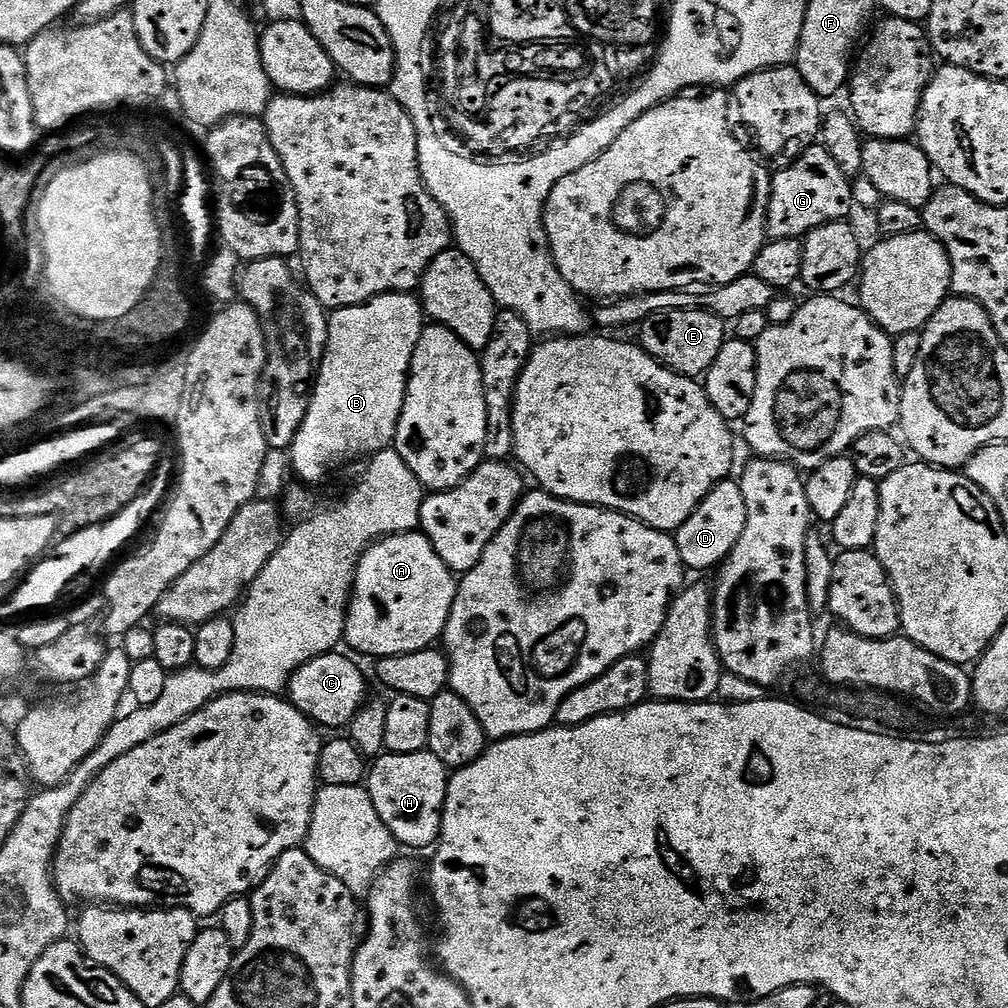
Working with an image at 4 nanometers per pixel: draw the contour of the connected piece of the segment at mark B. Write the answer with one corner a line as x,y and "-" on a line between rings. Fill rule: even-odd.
387,292
368,300
365,304
355,304
349,308
337,308
329,315
328,341
326,342
324,357
320,363
320,373
317,374
316,382
312,385
312,397
310,398
310,406
306,410
306,418
302,418
302,426
298,426
298,434
294,434
294,442
290,449
290,468
299,483
305,486
320,484
331,472
338,471
347,460
360,460
363,456
371,458
383,448
393,447
398,430
398,418
402,414
404,395
408,389
408,372
412,369
412,355
418,346
418,338
424,327
426,327
424,309
419,299
407,292

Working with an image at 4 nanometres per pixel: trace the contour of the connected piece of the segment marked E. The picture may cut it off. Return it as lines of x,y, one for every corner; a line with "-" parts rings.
679,308
650,314
638,325
638,343
644,351
651,354
660,364
665,364
679,376
703,377
714,358
718,358
718,350
722,350
726,339
725,321
719,320
713,312
705,312
698,308

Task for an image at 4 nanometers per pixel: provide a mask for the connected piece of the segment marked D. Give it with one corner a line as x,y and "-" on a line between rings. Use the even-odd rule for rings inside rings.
732,478
719,480
710,490
710,494
706,494
706,498
702,498
702,502
694,510
694,514
690,514
690,518
686,518
686,522
682,522
682,526
676,529
674,533
678,554
682,558
685,569
712,567
712,569
715,569
723,564
728,559
728,555
734,550
734,546
738,542
738,538
745,526
746,498
742,498
742,490
739,483

